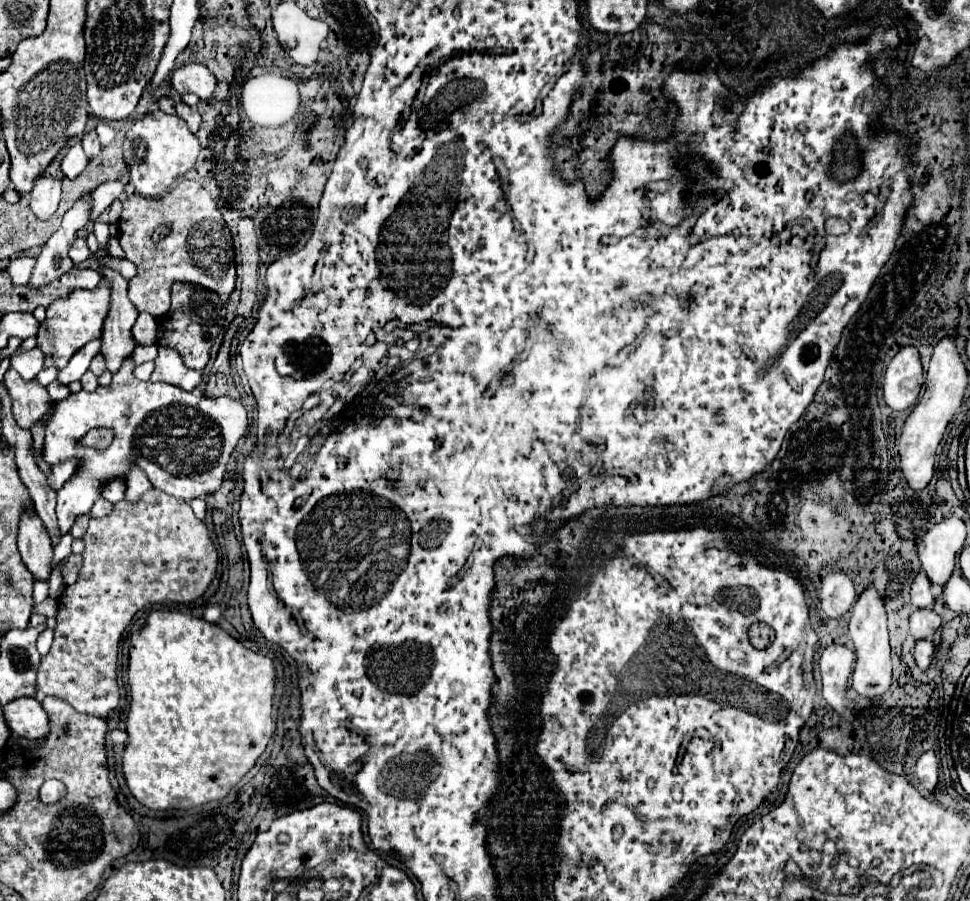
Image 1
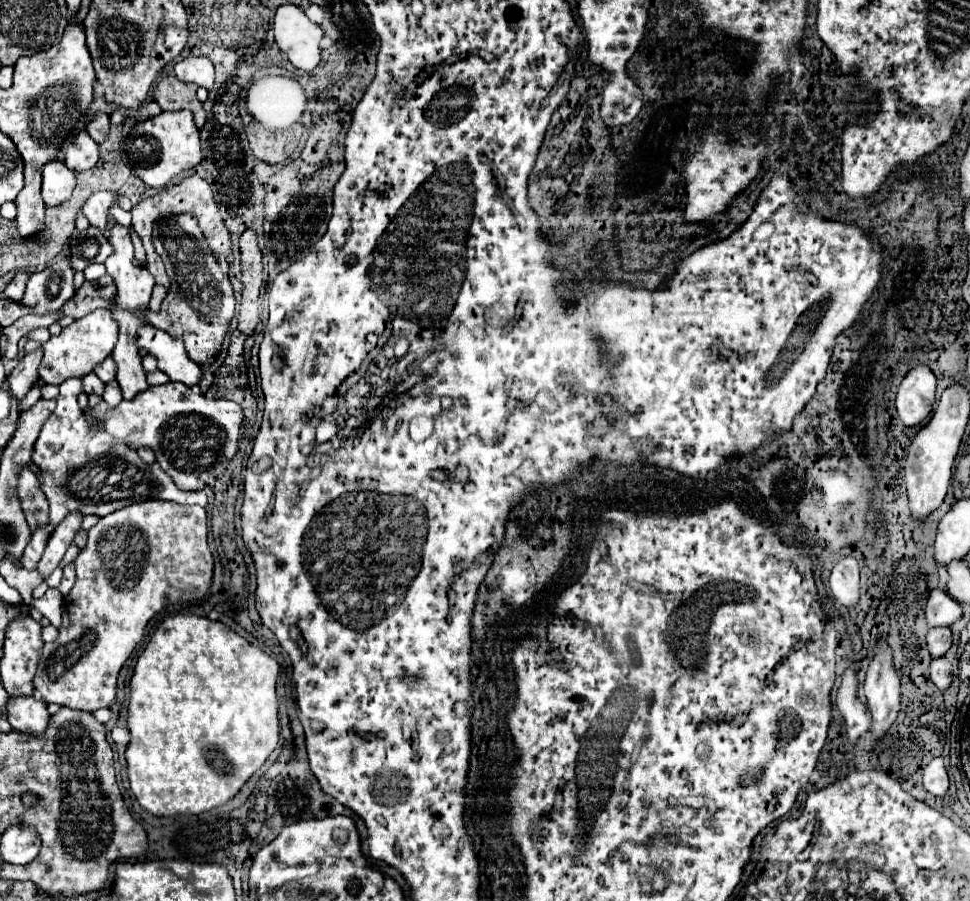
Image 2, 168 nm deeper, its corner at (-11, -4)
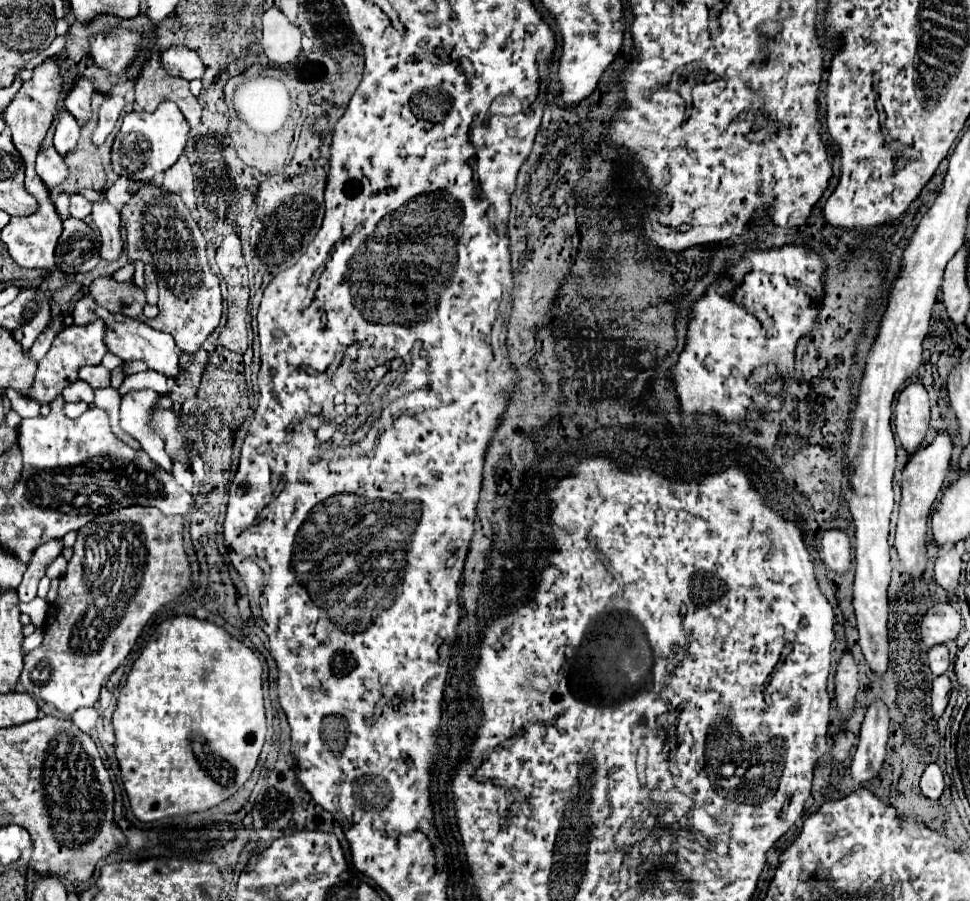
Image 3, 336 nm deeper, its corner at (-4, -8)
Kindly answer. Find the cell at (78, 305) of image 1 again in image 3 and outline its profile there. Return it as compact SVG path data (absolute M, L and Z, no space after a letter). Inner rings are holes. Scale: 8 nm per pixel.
M96 319L96 321L88 323L88 325L64 327L56 335L56 339L52 341L52 347L46 353L46 357L38 363L34 385L24 395L40 401L42 405L50 403L54 397L58 397L64 391L64 387L72 385L78 379L78 369L80 367L84 367L84 365L100 365L102 363L102 357L108 353L106 343L104 343L104 335L106 335L106 325L102 323L102 319Z

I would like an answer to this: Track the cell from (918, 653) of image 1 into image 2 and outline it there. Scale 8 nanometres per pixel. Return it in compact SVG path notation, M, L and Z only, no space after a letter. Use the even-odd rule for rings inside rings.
M945 657L931 661L931 681L937 685L941 693L949 689L953 681L953 665Z

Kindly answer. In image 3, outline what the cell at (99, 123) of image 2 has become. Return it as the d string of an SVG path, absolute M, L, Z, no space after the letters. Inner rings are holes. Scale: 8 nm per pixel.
M80 79L74 89L70 91L70 95L66 97L66 109L68 113L80 123L84 125L90 117L92 117L92 109L90 109L90 97L92 97L92 83L88 79Z

